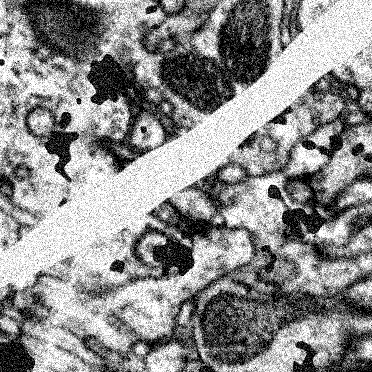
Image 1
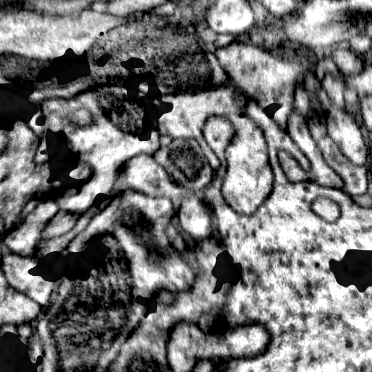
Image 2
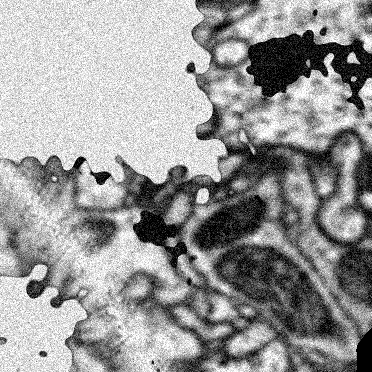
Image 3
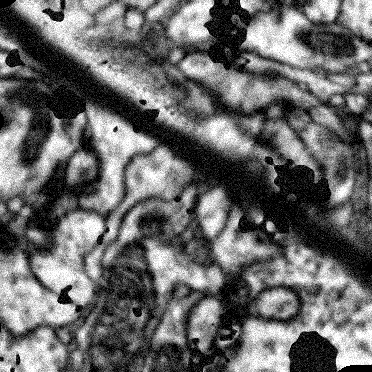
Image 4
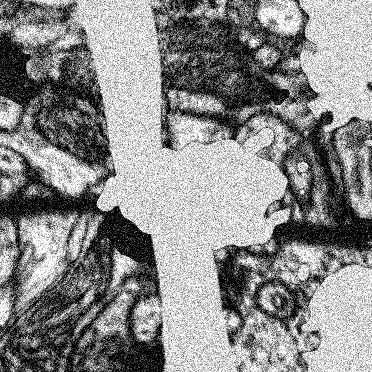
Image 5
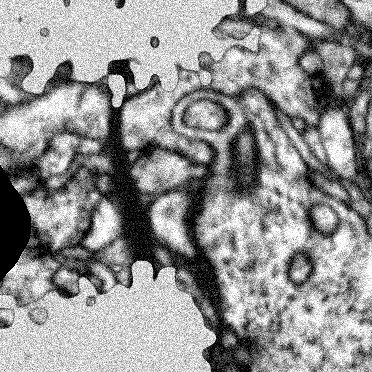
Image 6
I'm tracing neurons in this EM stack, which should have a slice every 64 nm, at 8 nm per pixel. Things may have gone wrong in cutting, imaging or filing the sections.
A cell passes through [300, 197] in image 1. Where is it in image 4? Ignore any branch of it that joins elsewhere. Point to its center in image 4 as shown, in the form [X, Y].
[84, 167]

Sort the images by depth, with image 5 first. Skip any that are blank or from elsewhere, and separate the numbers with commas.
5, 4, 2, 3, 6, 1

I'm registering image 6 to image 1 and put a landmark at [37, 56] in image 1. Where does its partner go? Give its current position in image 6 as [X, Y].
[292, 338]

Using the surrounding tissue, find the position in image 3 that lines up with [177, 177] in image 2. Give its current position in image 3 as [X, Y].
[168, 194]

